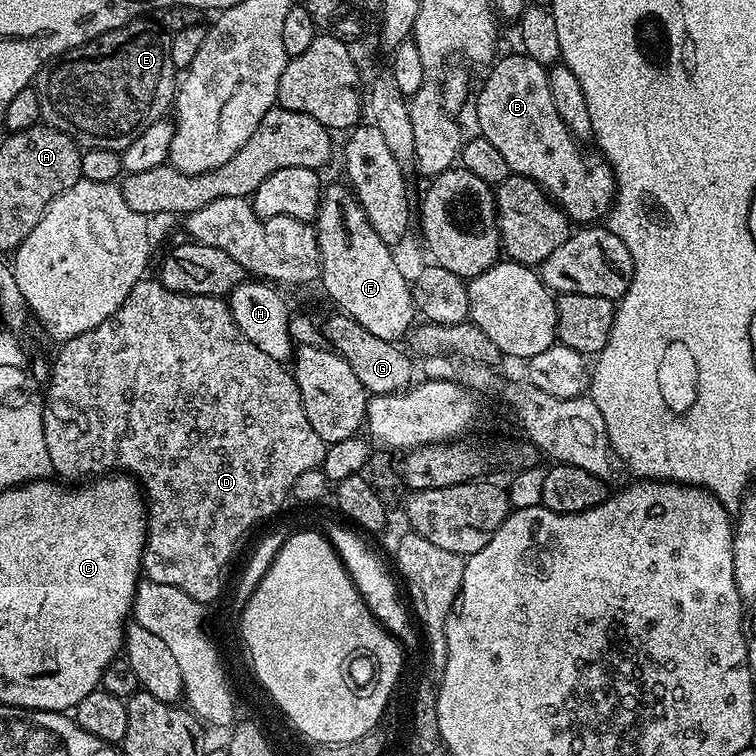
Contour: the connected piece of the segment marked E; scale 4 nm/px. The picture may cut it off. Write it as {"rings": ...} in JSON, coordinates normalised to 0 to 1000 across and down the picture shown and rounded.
{"rings":[[[196,24],[173,26],[156,40],[146,40],[108,61],[95,63],[83,74],[67,81],[66,89],[53,91],[45,115],[53,136],[53,157],[66,169],[94,180],[112,197],[134,196],[160,202],[193,167],[218,157],[217,148],[229,142],[235,120],[235,93],[225,77],[225,48]]]}

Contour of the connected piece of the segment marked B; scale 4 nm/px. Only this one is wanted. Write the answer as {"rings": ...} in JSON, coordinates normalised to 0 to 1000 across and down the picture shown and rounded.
{"rings":[[[696,71],[687,73],[663,73],[649,86],[652,90],[647,93],[635,123],[628,123],[634,179],[652,190],[664,209],[669,209],[673,229],[712,241],[758,298],[787,298],[810,278],[810,266],[815,262],[815,231],[798,206],[787,200],[771,201],[769,187],[757,179],[749,161],[743,161],[738,140],[733,140],[733,130],[728,130],[725,90]]]}

